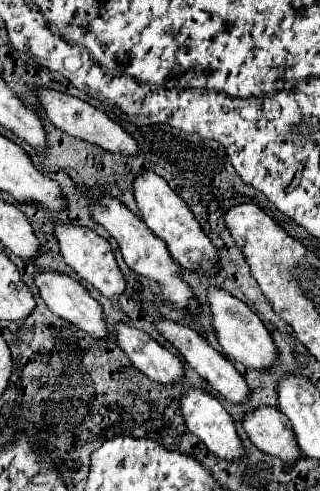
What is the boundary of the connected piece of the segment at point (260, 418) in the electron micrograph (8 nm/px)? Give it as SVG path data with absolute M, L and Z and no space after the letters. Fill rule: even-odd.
M257 407L243 415L241 425L247 431L251 443L261 451L269 451L269 455L281 457L285 461L295 461L299 457L291 423L277 407Z

